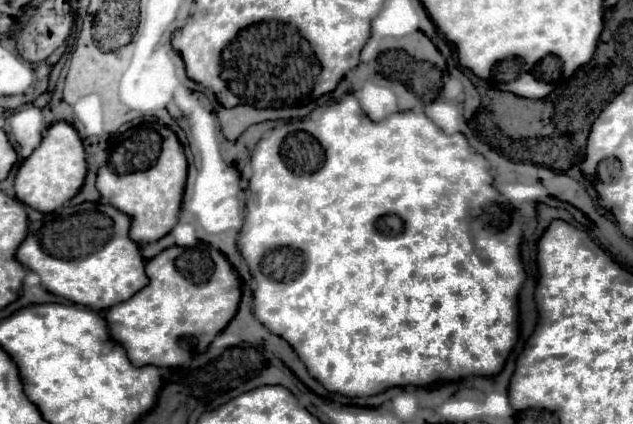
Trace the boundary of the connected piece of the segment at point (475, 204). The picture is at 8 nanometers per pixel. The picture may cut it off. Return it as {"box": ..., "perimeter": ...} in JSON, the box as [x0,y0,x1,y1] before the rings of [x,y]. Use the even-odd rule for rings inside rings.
{"box":[240,95,526,397],"perimeter":[[[354,95],[324,109],[318,117],[290,121],[274,127],[260,139],[252,153],[250,191],[258,195],[258,203],[248,209],[246,223],[240,231],[240,253],[254,275],[254,315],[272,333],[286,339],[304,361],[308,373],[318,379],[328,391],[348,397],[370,397],[390,387],[430,387],[462,377],[494,377],[504,369],[504,363],[518,341],[518,293],[526,281],[520,243],[524,223],[508,199],[494,187],[494,173],[462,133],[444,133],[424,111],[394,113],[388,119],[374,123],[360,107]],[[500,215],[506,217],[506,227]]]}

